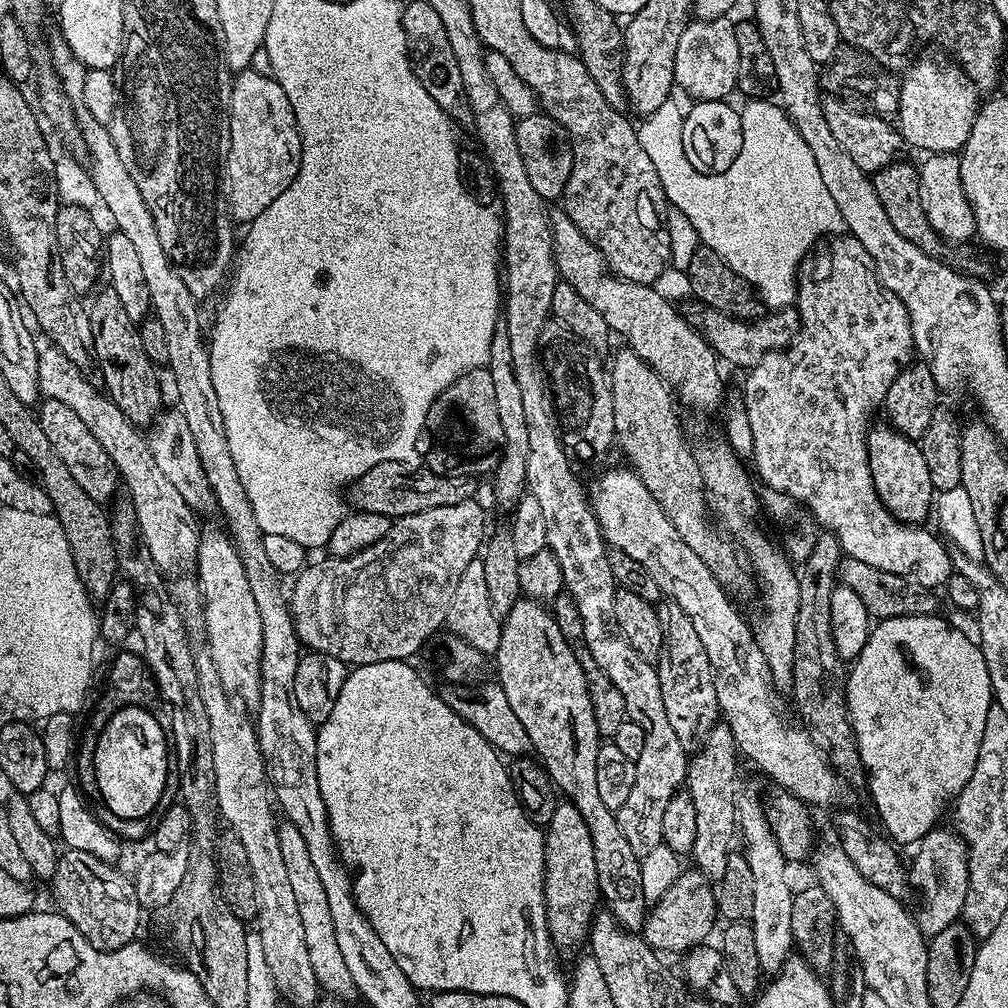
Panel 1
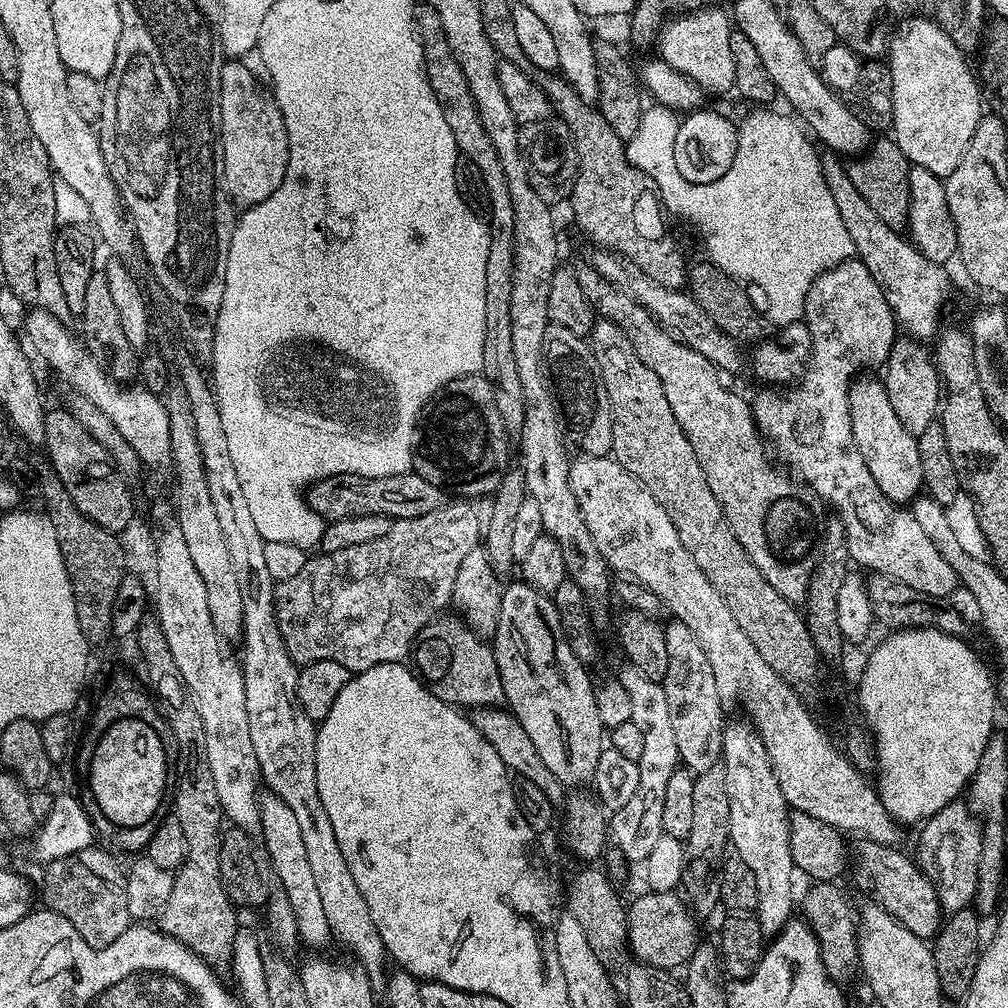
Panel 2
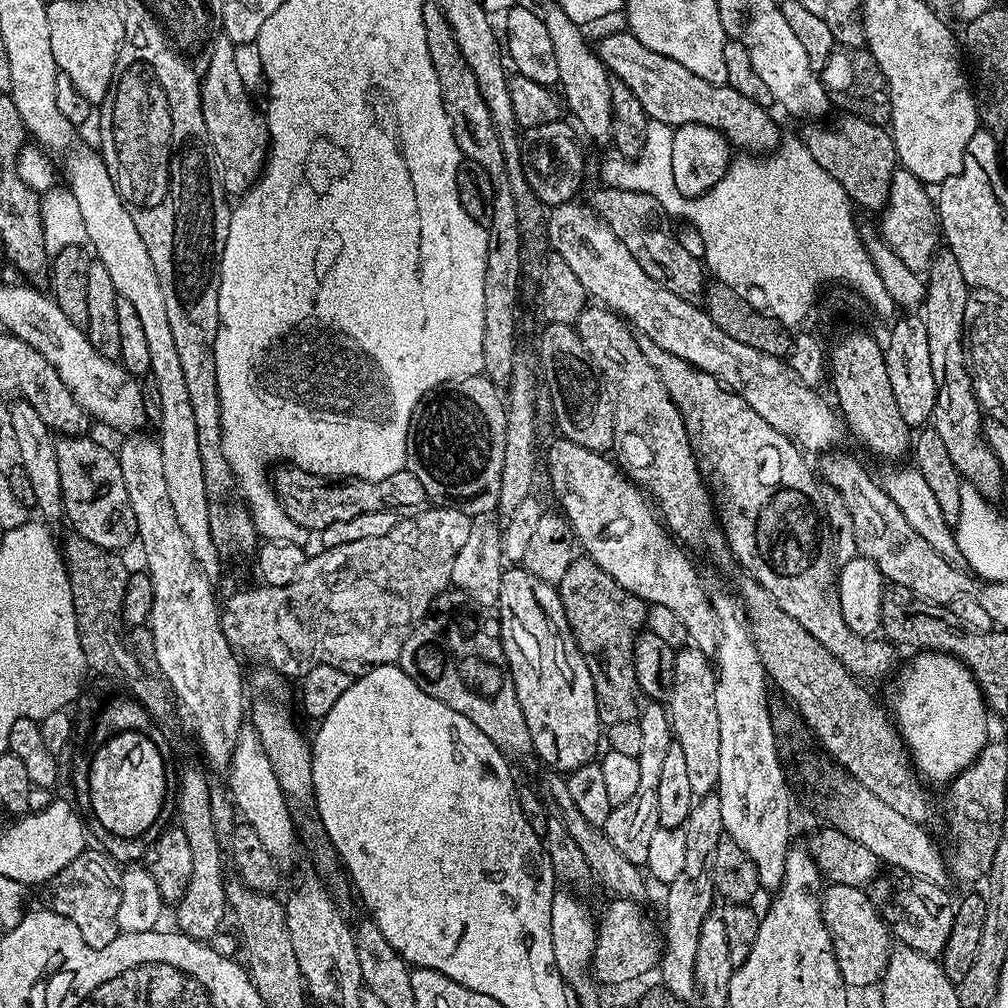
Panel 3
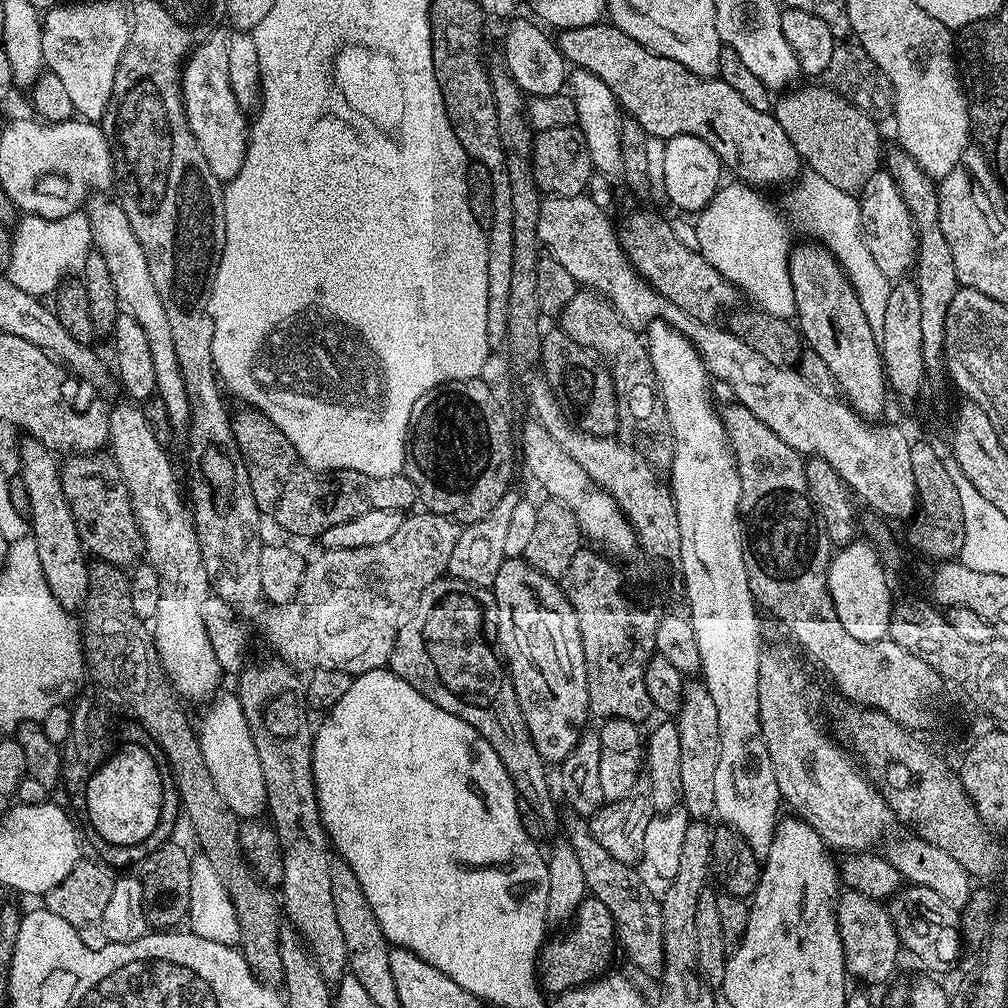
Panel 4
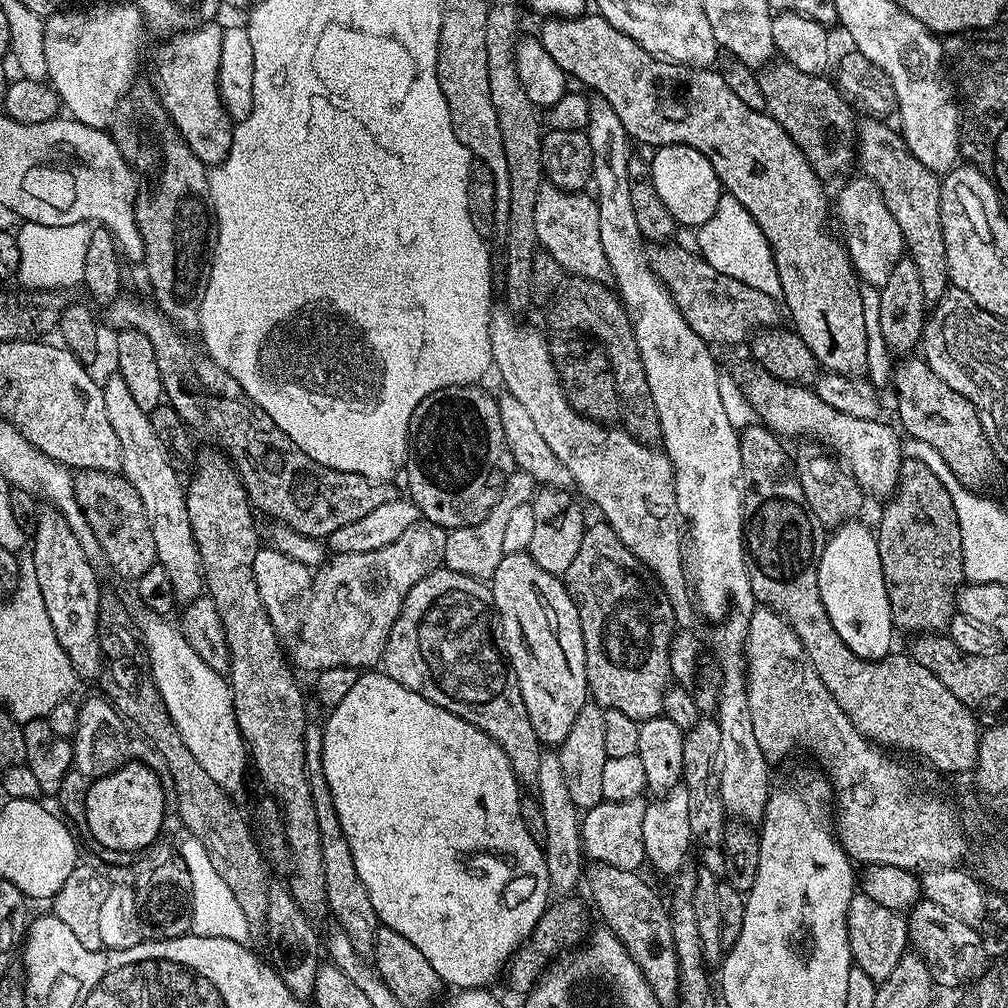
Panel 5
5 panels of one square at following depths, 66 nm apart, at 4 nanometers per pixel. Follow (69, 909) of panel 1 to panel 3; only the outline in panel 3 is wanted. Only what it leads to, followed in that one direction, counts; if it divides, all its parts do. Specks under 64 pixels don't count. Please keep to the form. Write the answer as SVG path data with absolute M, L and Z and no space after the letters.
M85 850L74 858L53 880L49 880L46 885L48 891L47 907L53 912L62 914L72 926L82 934L82 942L91 948L101 948L110 946L114 938L121 935L121 930L117 927L118 904L121 901L120 875L121 869L118 864L103 850Z

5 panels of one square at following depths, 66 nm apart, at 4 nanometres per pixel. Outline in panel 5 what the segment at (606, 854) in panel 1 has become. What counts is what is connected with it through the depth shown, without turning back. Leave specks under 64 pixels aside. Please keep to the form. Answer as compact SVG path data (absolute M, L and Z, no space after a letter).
M527 551L504 553L502 562L498 562L498 570L494 570L490 587L496 603L502 647L511 663L512 672L518 678L518 690L522 690L522 702L526 702L530 726L534 726L534 734L541 745L559 746L566 734L570 734L570 726L574 726L578 710L582 710L582 706L590 700L578 610L563 579L542 570L542 566L538 566Z

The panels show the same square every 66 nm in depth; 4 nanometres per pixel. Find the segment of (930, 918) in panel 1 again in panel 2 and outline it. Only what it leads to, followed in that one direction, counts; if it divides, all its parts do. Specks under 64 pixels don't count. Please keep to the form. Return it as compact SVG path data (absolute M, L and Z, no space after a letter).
M963 799L952 800L938 814L924 821L920 832L918 863L929 880L936 885L938 902L945 913L951 914L969 907L976 899L978 866L982 858L984 833Z

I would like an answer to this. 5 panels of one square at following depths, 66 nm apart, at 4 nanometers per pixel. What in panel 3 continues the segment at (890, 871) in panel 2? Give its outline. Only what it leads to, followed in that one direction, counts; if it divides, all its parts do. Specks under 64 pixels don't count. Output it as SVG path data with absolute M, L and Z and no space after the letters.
M908 872L892 875L896 876L881 874L870 885L870 895L881 918L888 923L893 937L903 947L918 950L923 956L943 957L956 913L954 899L947 892L949 889Z

